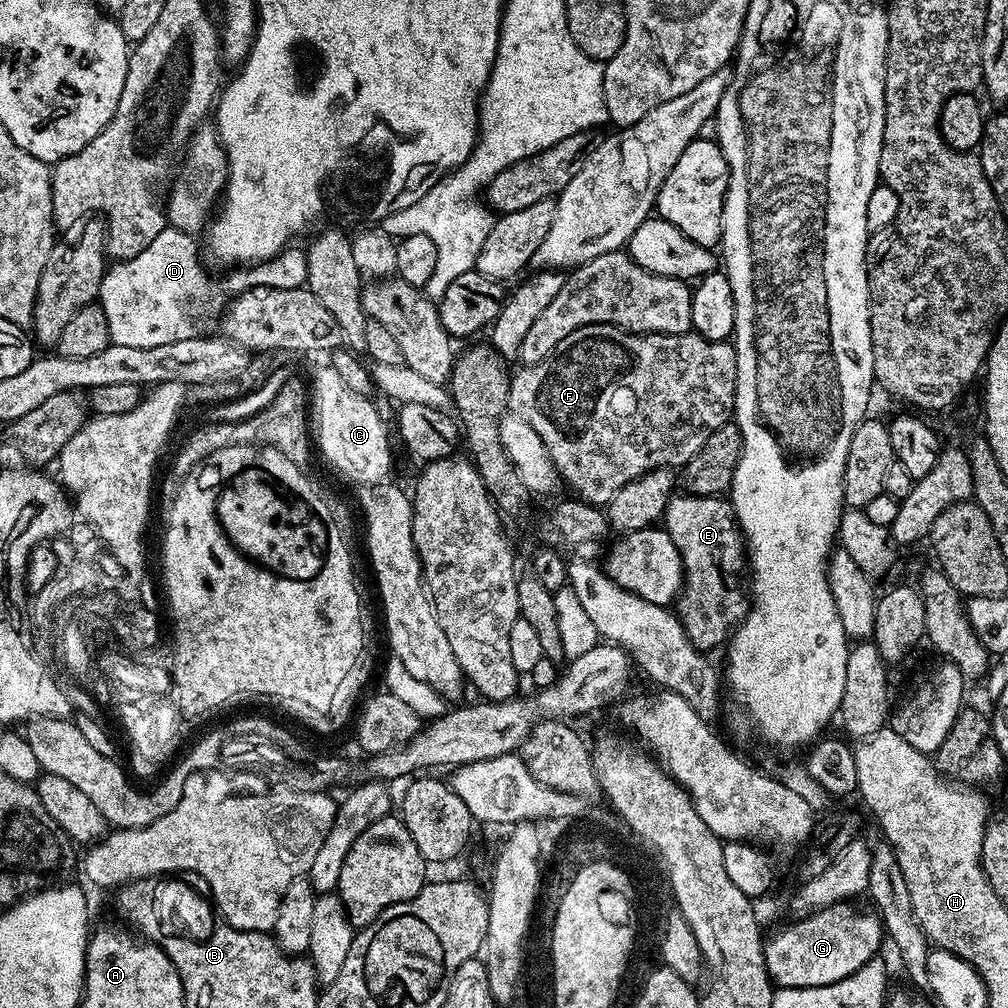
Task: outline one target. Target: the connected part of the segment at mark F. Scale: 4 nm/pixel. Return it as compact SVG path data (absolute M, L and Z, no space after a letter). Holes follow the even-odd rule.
M588 324L572 333L566 334L560 341L551 355L536 363L529 363L527 366L520 366L520 369L513 371L510 376L510 398L508 399L508 412L511 415L522 418L542 438L550 458L556 464L556 474L561 481L564 480L577 492L575 494L581 501L591 505L604 506L610 498L626 482L638 478L647 472L653 472L655 468L667 468L669 470L679 469L698 450L702 450L702 442L714 434L714 430L725 427L736 408L736 384L740 380L738 374L738 362L736 361L736 350L731 343L722 340L707 340L705 336L695 331L682 333L680 336L664 335L662 333L646 333L640 335L634 332L624 331L612 324ZM603 436L640 436L640 440L600 440Z

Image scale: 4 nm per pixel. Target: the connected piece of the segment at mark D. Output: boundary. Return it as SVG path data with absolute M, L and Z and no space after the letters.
M166 226L162 230L162 234L158 234L158 238L154 238L154 242L150 242L150 246L146 246L146 250L142 250L142 254L138 254L134 258L129 260L122 260L113 263L111 267L107 269L100 283L100 294L98 297L99 306L106 314L106 321L109 327L109 338L111 343L118 346L134 346L134 347L154 347L161 345L169 345L172 342L179 342L183 339L198 338L199 336L207 337L212 324L221 319L222 313L225 311L226 306L221 304L220 296L216 296L216 288L208 288L208 284L204 284L204 278L208 274L205 266L200 265L202 260L201 249L198 248L192 252L192 239L193 237L187 232L183 232L180 229Z

